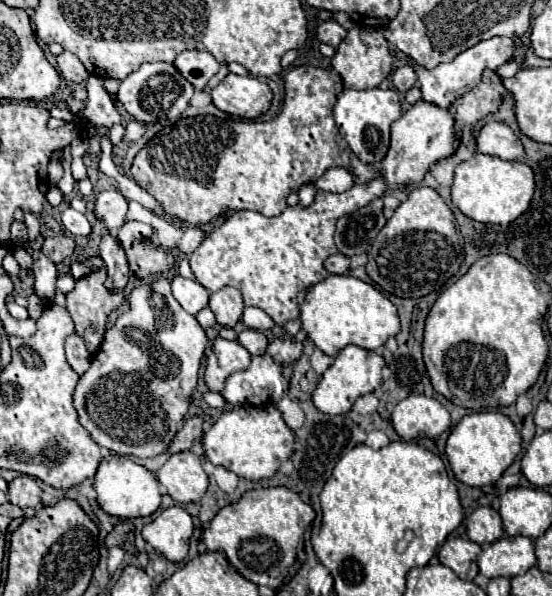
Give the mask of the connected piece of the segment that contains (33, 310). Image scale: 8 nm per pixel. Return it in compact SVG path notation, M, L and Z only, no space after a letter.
M35 293L31 294L30 297L28 297L29 305L27 307L29 317L37 320L43 312L44 305L42 301L40 300Z

